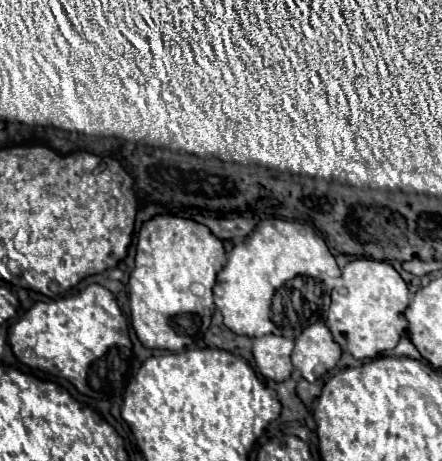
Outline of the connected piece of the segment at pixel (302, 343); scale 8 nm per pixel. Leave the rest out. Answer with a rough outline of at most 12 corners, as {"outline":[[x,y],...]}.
{"outline":[[324,322],[308,326],[292,364],[314,382],[336,366],[340,346]]}

